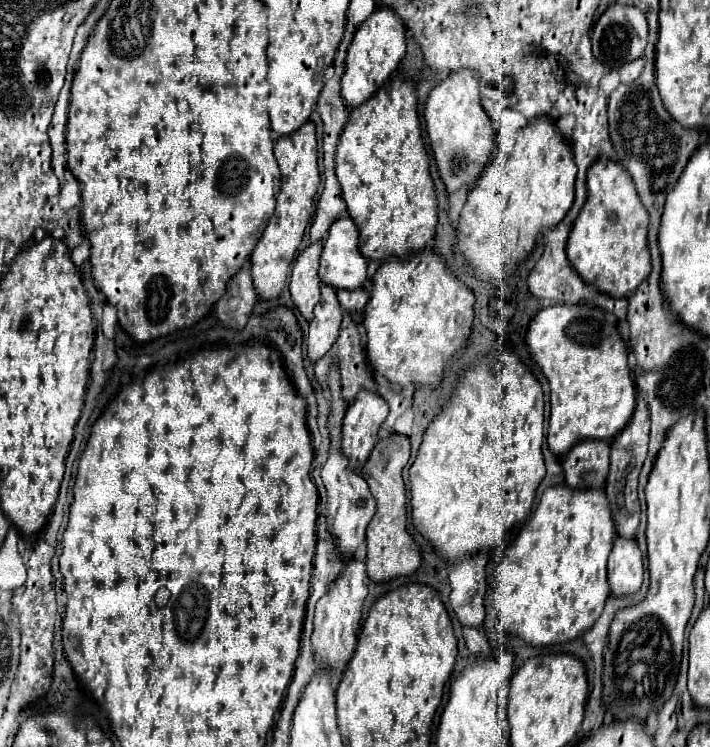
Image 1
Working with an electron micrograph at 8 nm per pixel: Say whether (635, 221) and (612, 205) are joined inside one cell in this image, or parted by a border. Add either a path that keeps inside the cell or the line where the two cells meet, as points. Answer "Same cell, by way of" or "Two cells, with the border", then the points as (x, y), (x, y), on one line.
Same cell, by way of (623, 214)

